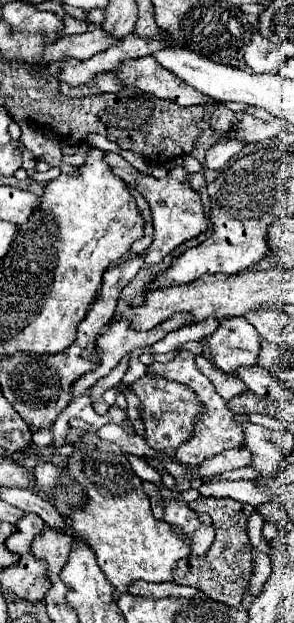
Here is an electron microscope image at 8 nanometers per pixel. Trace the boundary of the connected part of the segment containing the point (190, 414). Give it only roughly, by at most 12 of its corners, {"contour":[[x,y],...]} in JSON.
{"contour":[[150,373],[130,391],[156,455],[192,437],[200,401],[188,385]]}

